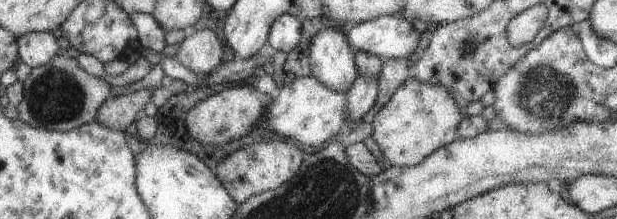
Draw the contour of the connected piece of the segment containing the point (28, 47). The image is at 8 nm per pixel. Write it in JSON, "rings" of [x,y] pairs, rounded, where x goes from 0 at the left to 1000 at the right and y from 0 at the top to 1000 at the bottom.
{"rings":[[[86,146],[42,151],[29,178],[31,265],[49,311],[78,297],[97,242],[94,160]]]}

